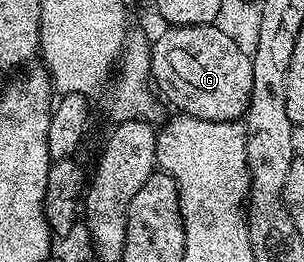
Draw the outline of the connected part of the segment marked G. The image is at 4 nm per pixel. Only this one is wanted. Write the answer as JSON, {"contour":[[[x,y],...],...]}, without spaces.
{"contour":[[[177,25],[174,27],[164,28],[164,33],[156,39],[155,45],[150,46],[151,50],[151,81],[154,88],[163,92],[162,100],[175,108],[180,114],[188,117],[196,117],[197,119],[205,119],[206,121],[239,121],[244,116],[249,107],[249,95],[253,91],[253,63],[251,62],[251,54],[241,51],[232,39],[229,39],[224,32],[219,31],[214,25]]]}

